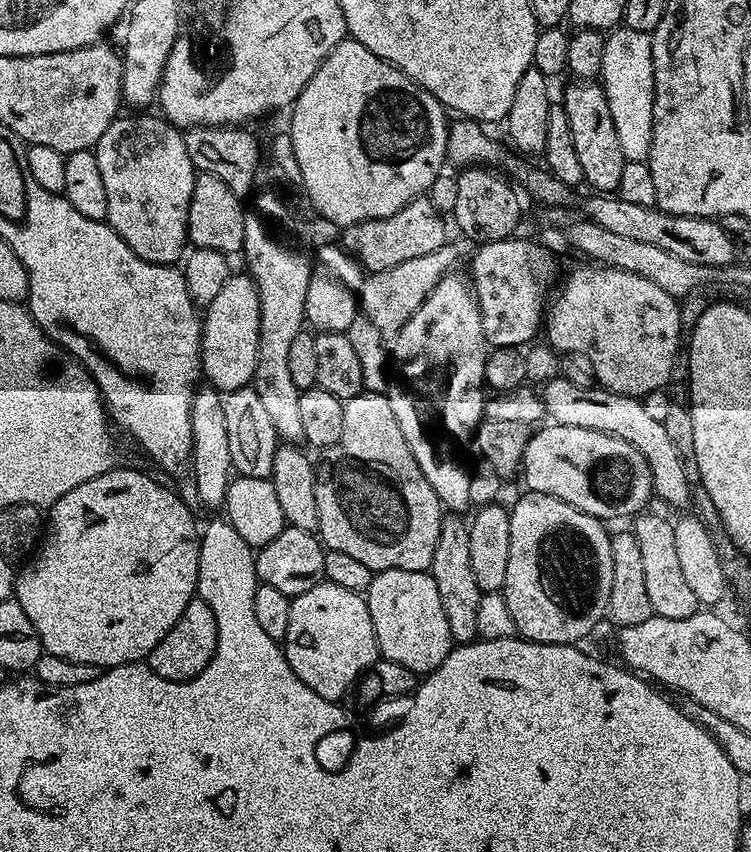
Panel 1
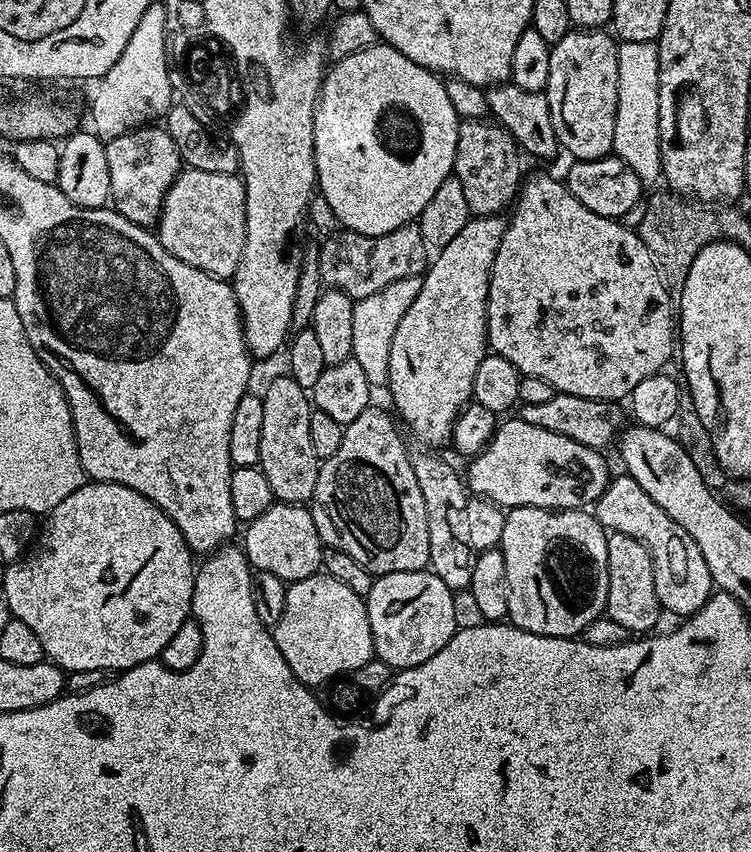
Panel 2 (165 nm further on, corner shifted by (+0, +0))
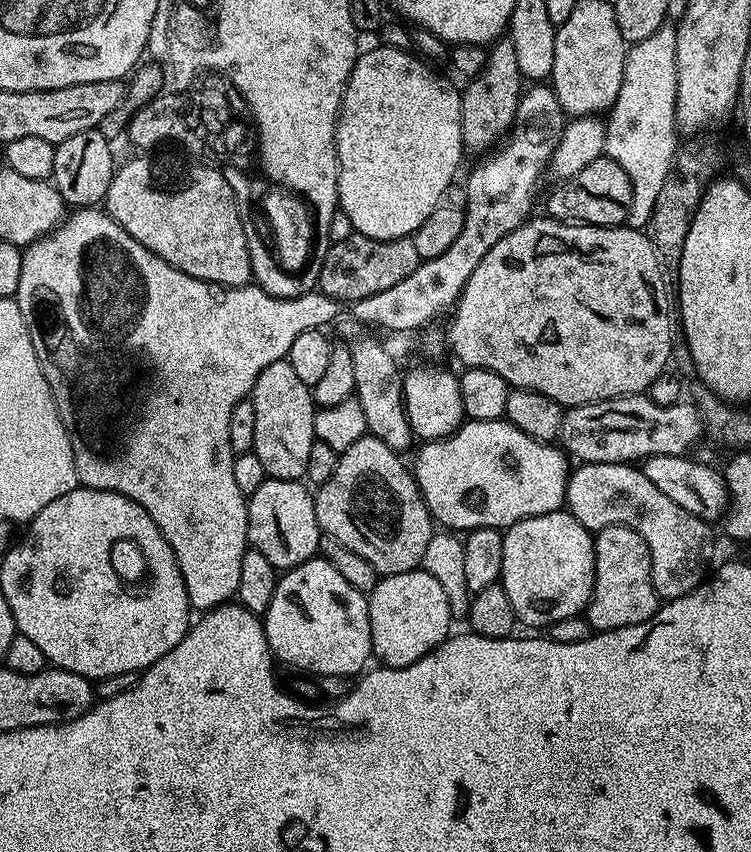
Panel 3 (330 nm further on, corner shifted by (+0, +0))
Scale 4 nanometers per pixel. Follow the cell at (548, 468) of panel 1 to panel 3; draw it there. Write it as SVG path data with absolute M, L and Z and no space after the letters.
M506 418L482 422L468 420L445 440L430 440L415 449L416 461L411 461L410 471L416 478L422 498L433 521L441 529L456 534L467 534L475 528L507 530L526 518L561 511L568 494L570 460L555 443L530 438Z

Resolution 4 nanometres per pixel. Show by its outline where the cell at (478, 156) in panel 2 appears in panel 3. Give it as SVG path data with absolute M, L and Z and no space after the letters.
M501 38L487 49L484 68L463 85L460 93L462 142L469 153L489 151L512 127L521 98L522 77L511 38Z

